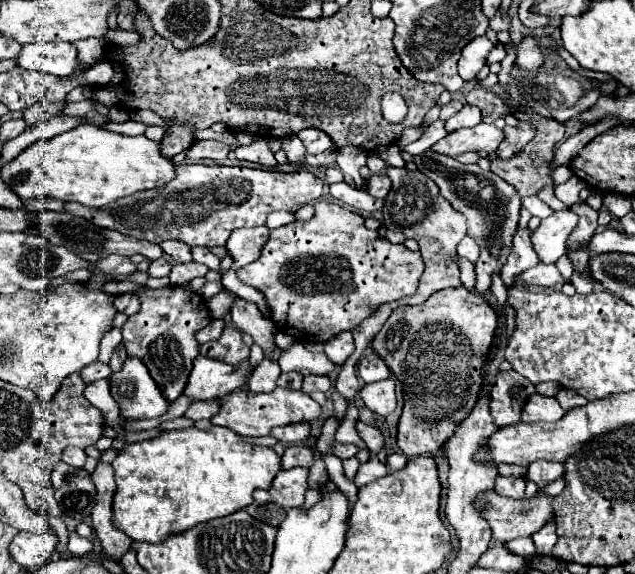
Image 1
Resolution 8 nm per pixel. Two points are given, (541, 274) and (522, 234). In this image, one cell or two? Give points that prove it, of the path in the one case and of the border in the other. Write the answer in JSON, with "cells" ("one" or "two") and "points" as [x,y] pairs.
{"cells":"two","points":[[521,285],[517,281],[518,276],[523,274],[523,271],[535,267],[540,262]]}

